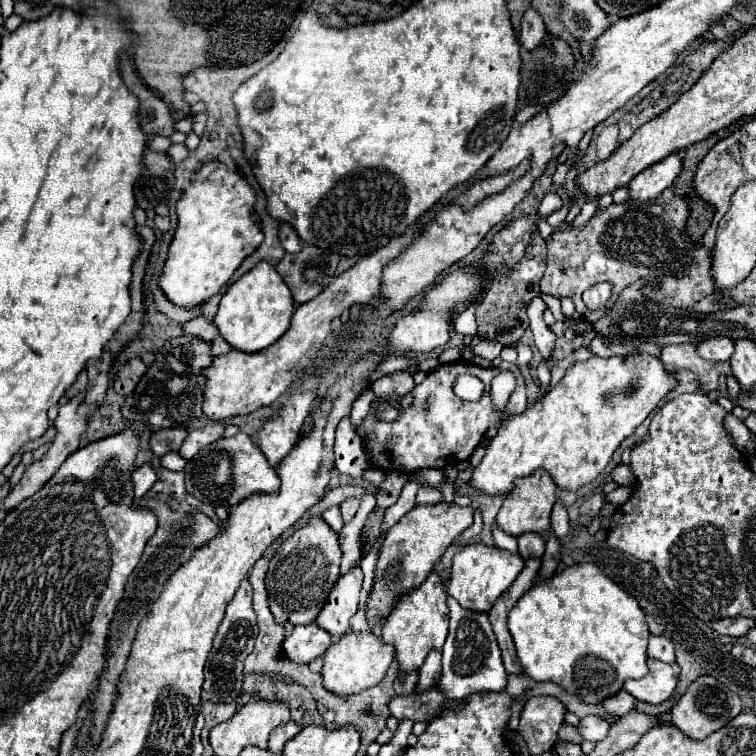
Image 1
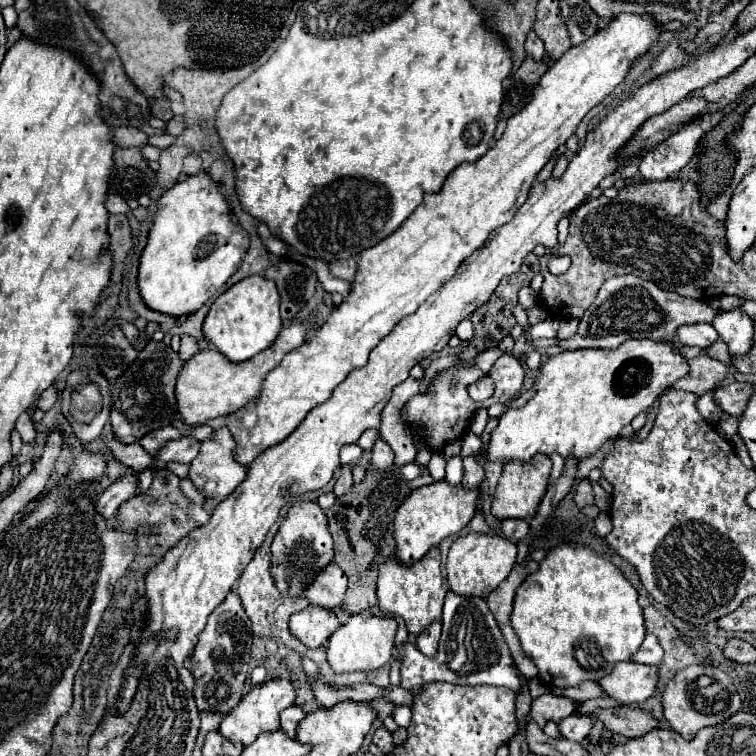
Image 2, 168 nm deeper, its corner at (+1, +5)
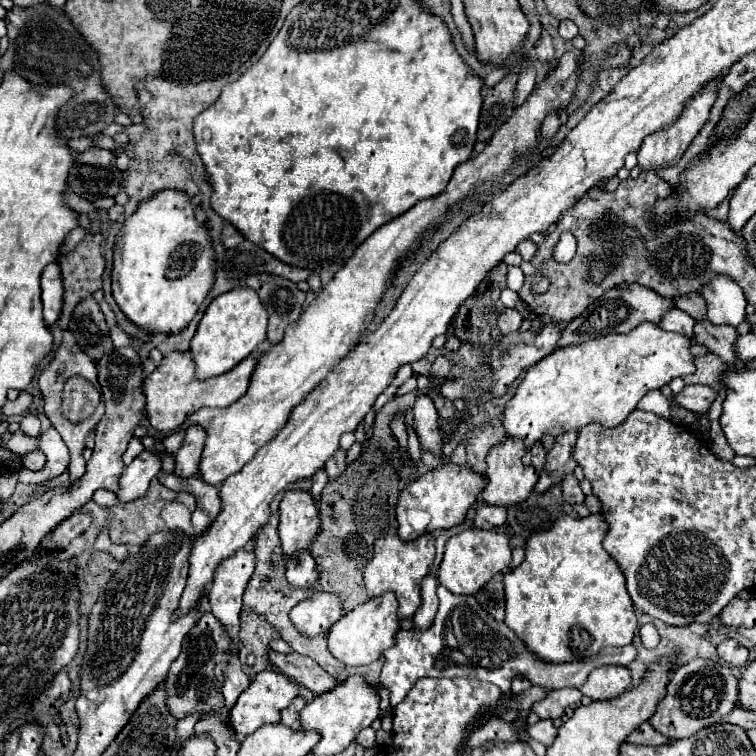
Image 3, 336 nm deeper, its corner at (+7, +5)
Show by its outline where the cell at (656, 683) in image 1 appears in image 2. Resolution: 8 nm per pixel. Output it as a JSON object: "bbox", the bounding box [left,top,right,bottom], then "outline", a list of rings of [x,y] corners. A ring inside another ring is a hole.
{"bbox":[598,662,658,704],"outline":[[[622,662],[616,664],[614,670],[608,676],[604,676],[598,684],[614,700],[620,700],[624,704],[642,704],[656,694],[658,678],[658,666]]]}

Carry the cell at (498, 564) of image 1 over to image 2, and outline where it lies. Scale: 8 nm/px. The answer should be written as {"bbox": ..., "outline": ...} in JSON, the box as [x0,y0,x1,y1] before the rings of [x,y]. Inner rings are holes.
{"bbox":[446,534,516,598],"outline":[[[468,534],[460,536],[450,552],[446,562],[448,572],[448,584],[454,594],[460,596],[480,596],[486,598],[490,592],[494,592],[510,574],[510,570],[516,564],[516,546],[508,538],[496,536],[496,534]]]}

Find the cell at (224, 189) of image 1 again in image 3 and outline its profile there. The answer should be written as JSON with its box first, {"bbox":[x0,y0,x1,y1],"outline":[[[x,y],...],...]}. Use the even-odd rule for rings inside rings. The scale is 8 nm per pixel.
{"bbox":[112,190,214,334],"outline":[[[162,190],[128,216],[112,256],[112,296],[124,316],[148,334],[178,334],[196,316],[214,284],[214,250],[204,224],[194,220],[190,196]]]}

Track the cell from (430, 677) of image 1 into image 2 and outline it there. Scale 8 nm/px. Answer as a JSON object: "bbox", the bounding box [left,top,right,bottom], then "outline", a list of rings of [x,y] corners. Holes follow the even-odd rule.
{"bbox":[416,622,442,656],"outline":[[[434,622],[426,628],[426,632],[422,632],[422,636],[418,636],[416,646],[424,656],[434,656],[434,652],[438,650],[438,640],[440,640],[440,632],[442,632],[442,624]]]}

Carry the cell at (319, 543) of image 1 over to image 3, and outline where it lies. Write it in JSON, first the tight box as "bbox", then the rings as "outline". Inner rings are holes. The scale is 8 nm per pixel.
{"bbox":[280,490,320,556],"outline":[[[288,490],[280,502],[280,542],[286,556],[306,550],[318,532],[320,520],[308,490]]]}

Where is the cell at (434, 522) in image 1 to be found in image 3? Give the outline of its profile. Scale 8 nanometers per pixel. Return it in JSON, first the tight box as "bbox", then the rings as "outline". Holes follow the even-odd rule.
{"bbox":[396,464,486,540],"outline":[[[444,464],[426,474],[420,474],[412,484],[408,484],[396,504],[398,536],[402,540],[414,540],[420,534],[434,532],[438,528],[454,528],[464,522],[466,512],[478,500],[486,486],[486,476],[474,472],[472,468],[458,464]]]}

